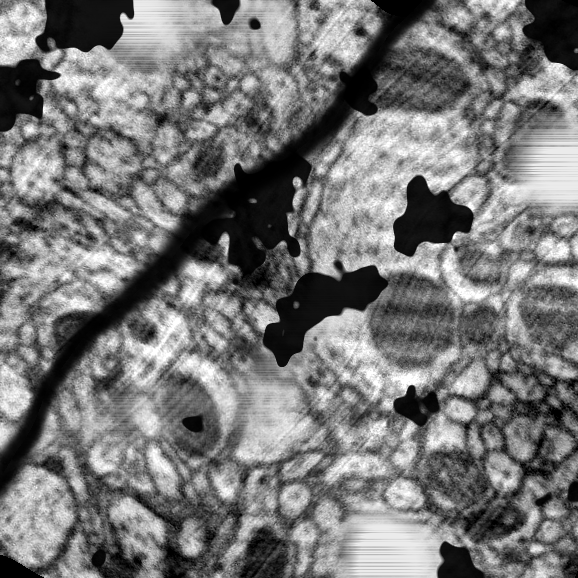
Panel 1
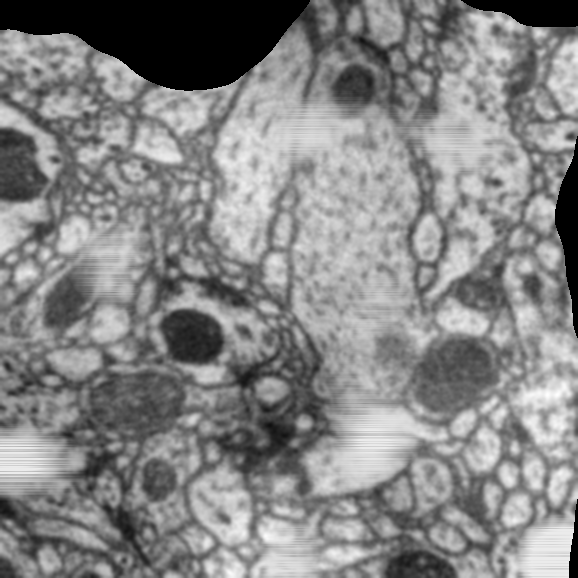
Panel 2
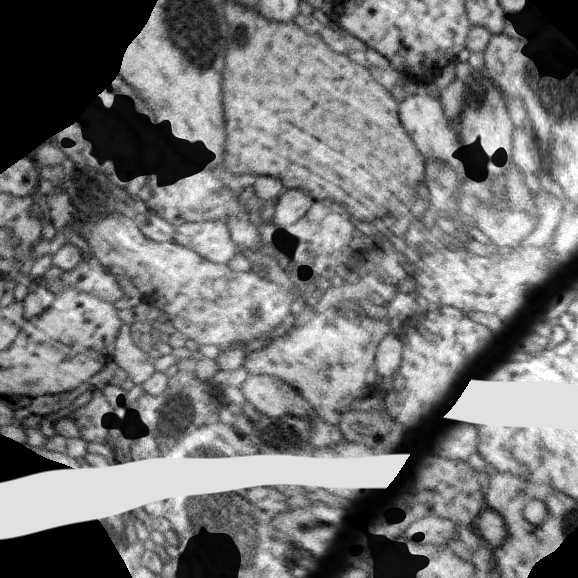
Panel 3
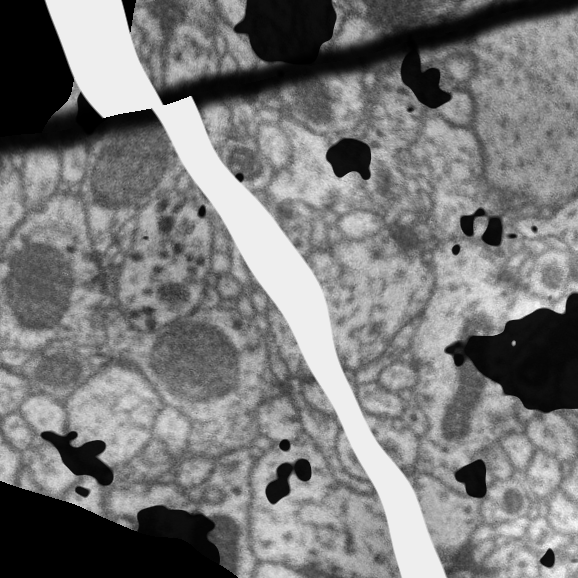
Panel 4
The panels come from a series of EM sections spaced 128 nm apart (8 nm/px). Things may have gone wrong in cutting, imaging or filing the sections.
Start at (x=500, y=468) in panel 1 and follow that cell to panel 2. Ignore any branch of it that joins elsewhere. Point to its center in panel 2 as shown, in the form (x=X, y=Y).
(x=517, y=512)

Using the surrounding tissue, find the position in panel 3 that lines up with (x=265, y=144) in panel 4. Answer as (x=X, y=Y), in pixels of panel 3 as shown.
(x=274, y=402)

